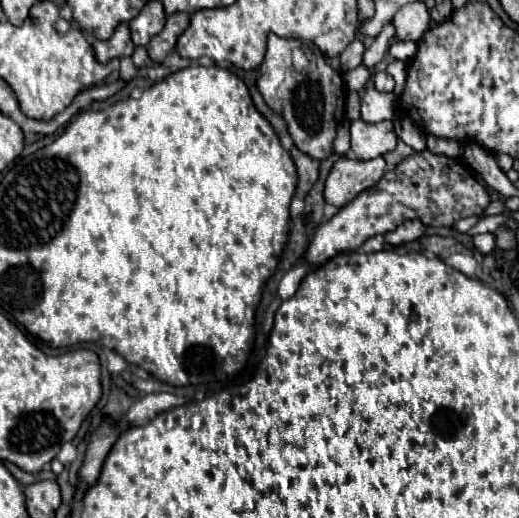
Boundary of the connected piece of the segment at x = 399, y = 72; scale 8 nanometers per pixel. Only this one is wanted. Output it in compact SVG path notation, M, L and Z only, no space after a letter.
M395 60L395 62L391 62L391 64L387 66L385 72L395 78L395 90L393 90L395 96L401 96L401 94L403 94L403 88L405 88L405 78L407 78L407 66L405 66L403 62Z

